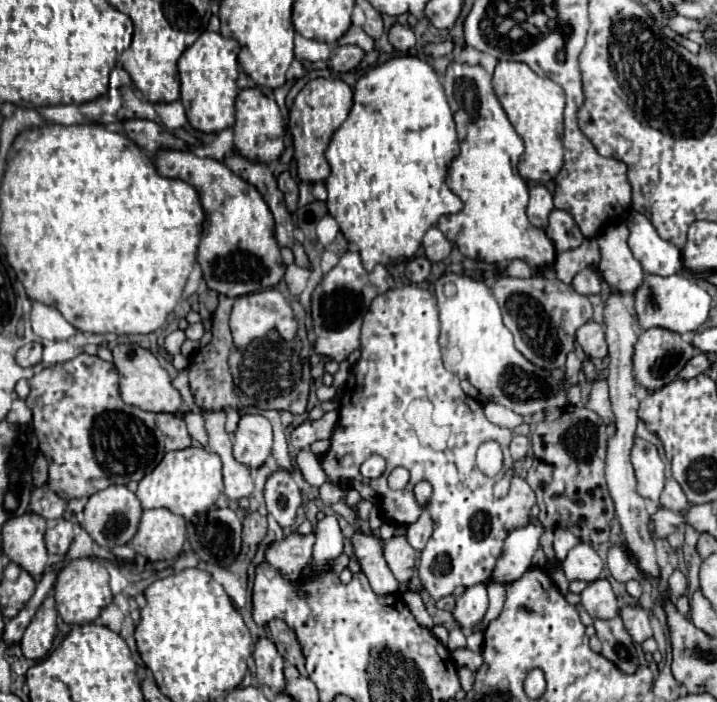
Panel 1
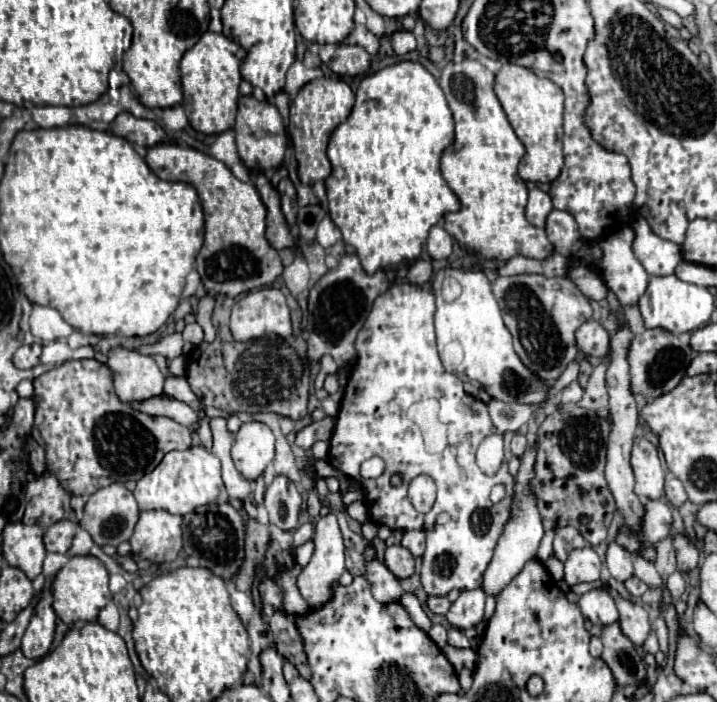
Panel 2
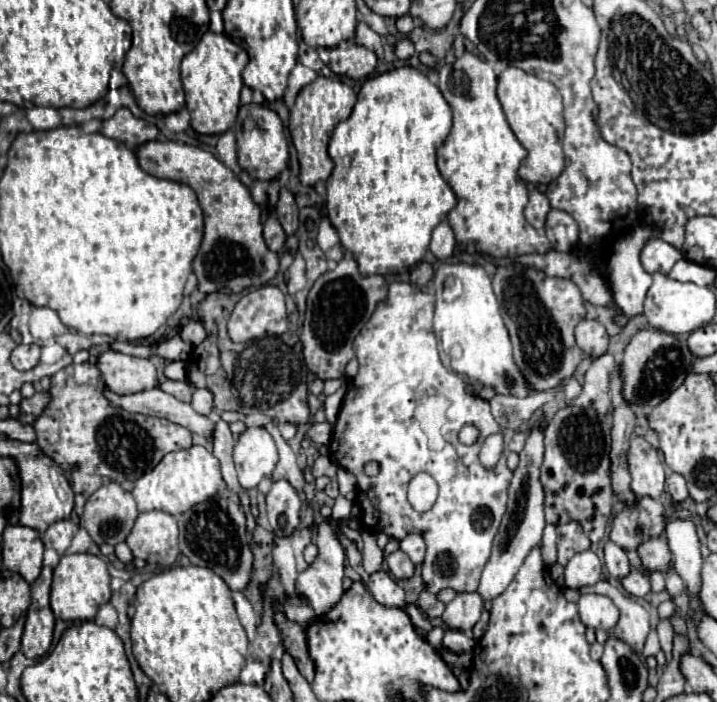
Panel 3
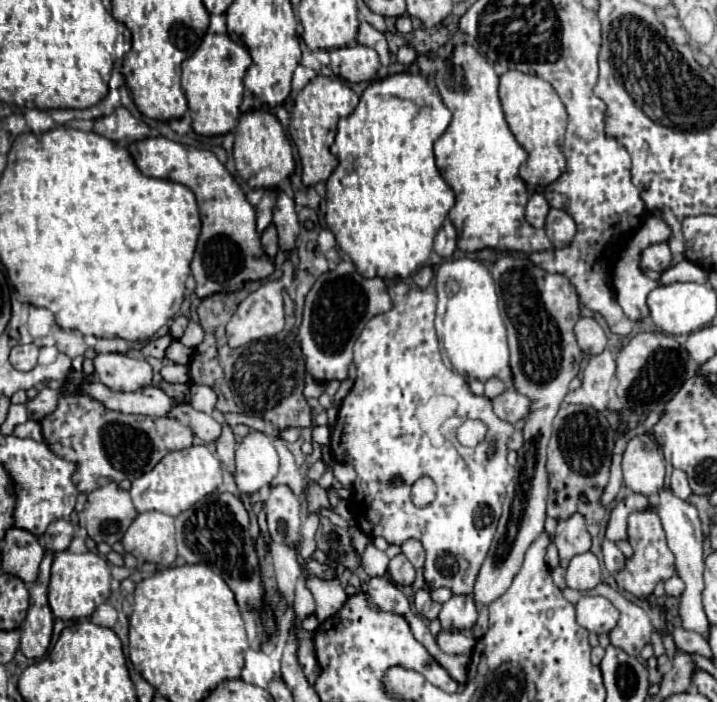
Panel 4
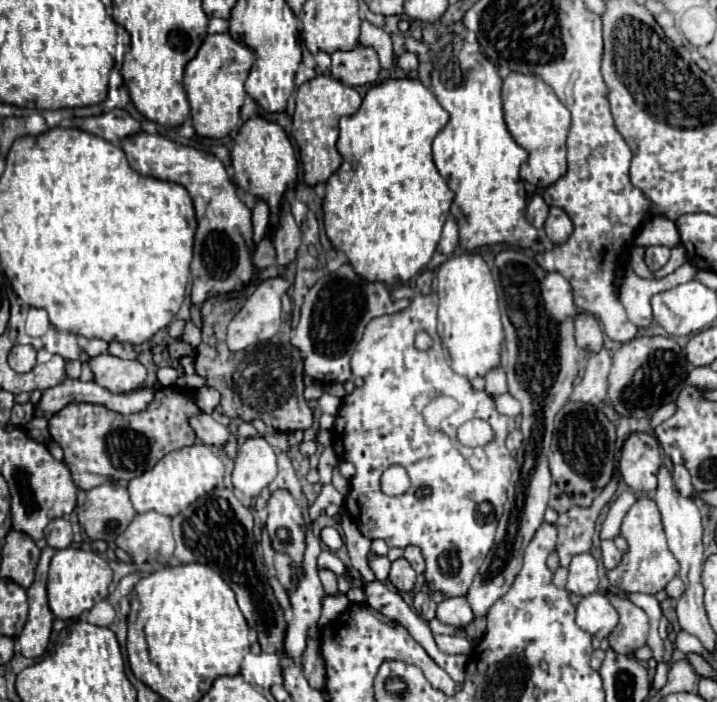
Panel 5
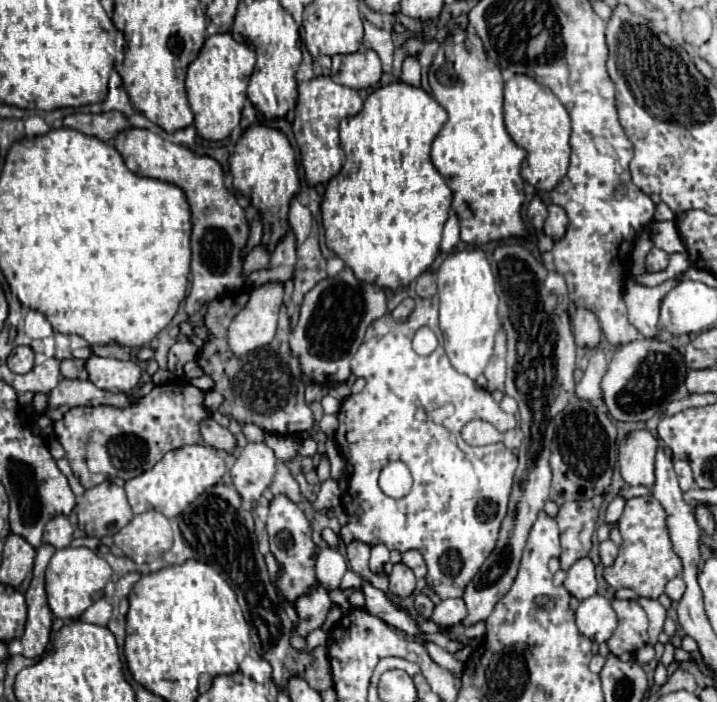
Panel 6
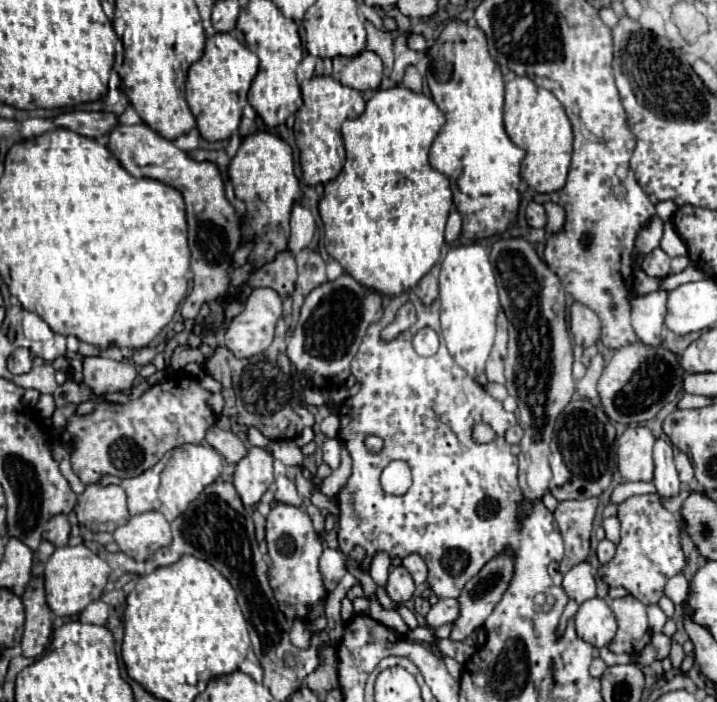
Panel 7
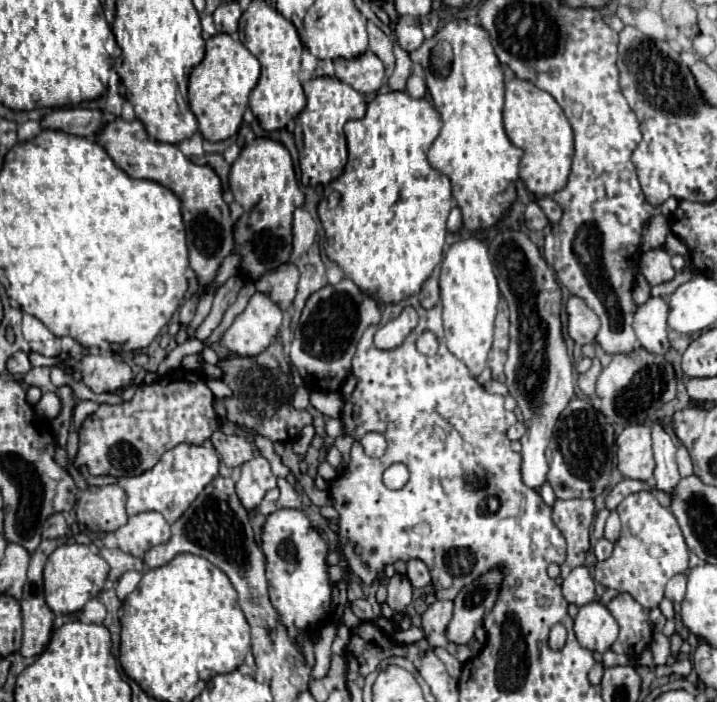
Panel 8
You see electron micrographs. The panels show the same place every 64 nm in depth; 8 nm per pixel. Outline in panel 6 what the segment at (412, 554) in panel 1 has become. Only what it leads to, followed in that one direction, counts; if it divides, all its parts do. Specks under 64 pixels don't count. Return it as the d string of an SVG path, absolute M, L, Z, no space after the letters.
M402 562L400 564L394 564L394 570L390 572L390 592L394 596L400 596L400 598L406 598L414 592L416 588L416 578L414 578L414 572L404 566Z

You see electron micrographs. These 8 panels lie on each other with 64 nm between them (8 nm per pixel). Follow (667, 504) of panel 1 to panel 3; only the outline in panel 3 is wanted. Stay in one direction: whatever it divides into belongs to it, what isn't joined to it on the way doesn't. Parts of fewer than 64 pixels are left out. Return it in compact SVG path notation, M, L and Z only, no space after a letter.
M672 472L668 476L666 484L668 484L668 494L674 502L684 502L688 498L688 486L686 486L686 480L682 478L682 474Z

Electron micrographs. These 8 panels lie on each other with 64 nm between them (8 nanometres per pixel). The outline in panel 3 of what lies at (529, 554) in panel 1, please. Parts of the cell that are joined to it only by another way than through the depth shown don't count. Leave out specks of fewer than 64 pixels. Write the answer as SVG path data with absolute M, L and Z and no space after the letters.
M542 420L536 422L526 438L526 446L520 452L520 464L514 470L514 478L508 486L508 504L506 504L506 514L502 518L502 524L498 528L498 534L494 538L492 544L492 556L486 562L484 570L482 570L482 578L480 578L480 586L478 586L478 594L484 600L494 600L496 596L500 596L508 584L512 582L512 578L516 576L518 568L522 566L526 554L540 544L542 540L542 532L546 526L544 520L544 510L542 510L542 502L544 502L544 490L542 490L542 482L540 482L540 466L542 466L542 454L544 454L544 424Z

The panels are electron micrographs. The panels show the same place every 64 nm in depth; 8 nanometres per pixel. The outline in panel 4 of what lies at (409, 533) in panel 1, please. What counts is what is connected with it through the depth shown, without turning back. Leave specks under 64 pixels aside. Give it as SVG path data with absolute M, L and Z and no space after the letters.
M408 540L402 544L402 552L406 554L406 558L412 562L412 566L418 570L424 566L424 548L418 540Z

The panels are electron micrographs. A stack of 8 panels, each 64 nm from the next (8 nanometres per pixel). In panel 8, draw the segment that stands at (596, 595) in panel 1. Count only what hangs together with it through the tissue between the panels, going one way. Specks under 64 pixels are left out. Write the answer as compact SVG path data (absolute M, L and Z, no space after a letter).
M590 602L578 610L578 616L574 618L574 632L582 648L604 654L618 638L618 624L606 606Z

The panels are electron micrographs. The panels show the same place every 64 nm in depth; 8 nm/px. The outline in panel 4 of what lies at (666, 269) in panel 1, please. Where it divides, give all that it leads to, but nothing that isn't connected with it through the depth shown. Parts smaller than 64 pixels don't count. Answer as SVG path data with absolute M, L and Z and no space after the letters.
M652 244L642 252L642 268L664 272L672 260L668 244Z

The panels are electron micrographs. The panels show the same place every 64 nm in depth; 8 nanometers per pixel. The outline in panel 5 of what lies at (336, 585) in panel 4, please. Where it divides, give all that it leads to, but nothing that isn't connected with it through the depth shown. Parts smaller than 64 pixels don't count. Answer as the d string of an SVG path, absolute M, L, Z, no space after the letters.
M340 594L340 596L326 596L324 598L324 610L322 610L322 616L320 616L320 622L318 622L318 626L322 628L322 626L328 626L334 618L338 618L344 610L346 610L346 606L350 606L350 602L348 602L348 598L344 596L344 594Z

